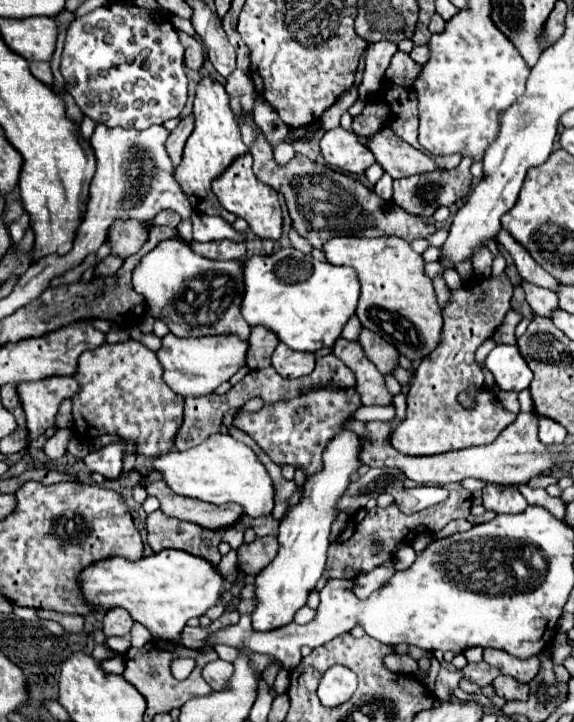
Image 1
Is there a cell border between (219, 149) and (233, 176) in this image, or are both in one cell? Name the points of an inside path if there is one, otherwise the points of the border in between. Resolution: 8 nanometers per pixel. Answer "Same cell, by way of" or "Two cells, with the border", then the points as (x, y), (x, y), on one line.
Two cells, with the border (237, 218), (236, 215), (222, 207), (222, 204), (212, 191), (211, 184), (215, 176), (222, 174), (234, 159), (249, 152)

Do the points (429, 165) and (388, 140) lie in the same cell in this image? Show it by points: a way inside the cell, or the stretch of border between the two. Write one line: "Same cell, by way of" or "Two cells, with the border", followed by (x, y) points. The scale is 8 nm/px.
Same cell, by way of (402, 162)

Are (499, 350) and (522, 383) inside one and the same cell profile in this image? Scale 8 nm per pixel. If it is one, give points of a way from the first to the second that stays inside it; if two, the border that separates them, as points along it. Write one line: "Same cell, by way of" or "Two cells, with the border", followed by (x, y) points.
Same cell, by way of (514, 367), (525, 371)

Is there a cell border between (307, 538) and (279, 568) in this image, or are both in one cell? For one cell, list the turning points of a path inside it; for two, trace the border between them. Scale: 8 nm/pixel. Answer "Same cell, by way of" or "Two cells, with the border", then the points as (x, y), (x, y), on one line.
Same cell, by way of (299, 558)

